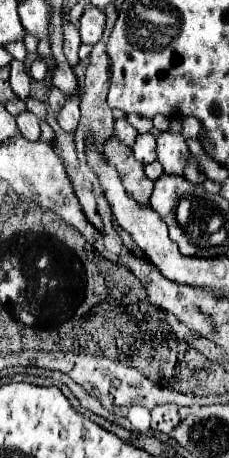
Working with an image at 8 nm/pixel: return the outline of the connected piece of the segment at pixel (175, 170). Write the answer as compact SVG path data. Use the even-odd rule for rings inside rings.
M158 133L158 161L164 167L166 175L184 177L184 169L188 167L192 153L186 145L186 139L180 133Z

